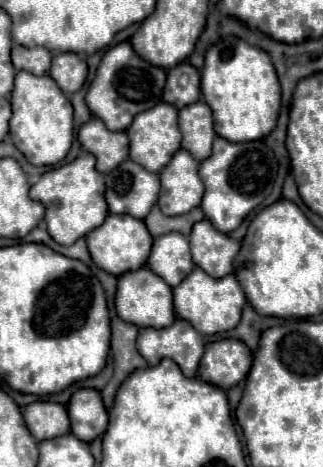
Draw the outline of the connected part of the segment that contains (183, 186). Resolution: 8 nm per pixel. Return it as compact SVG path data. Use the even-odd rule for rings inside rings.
M177 150L173 160L159 172L161 192L159 192L159 208L167 216L177 216L193 210L201 204L203 182L197 172L199 164L185 150Z

